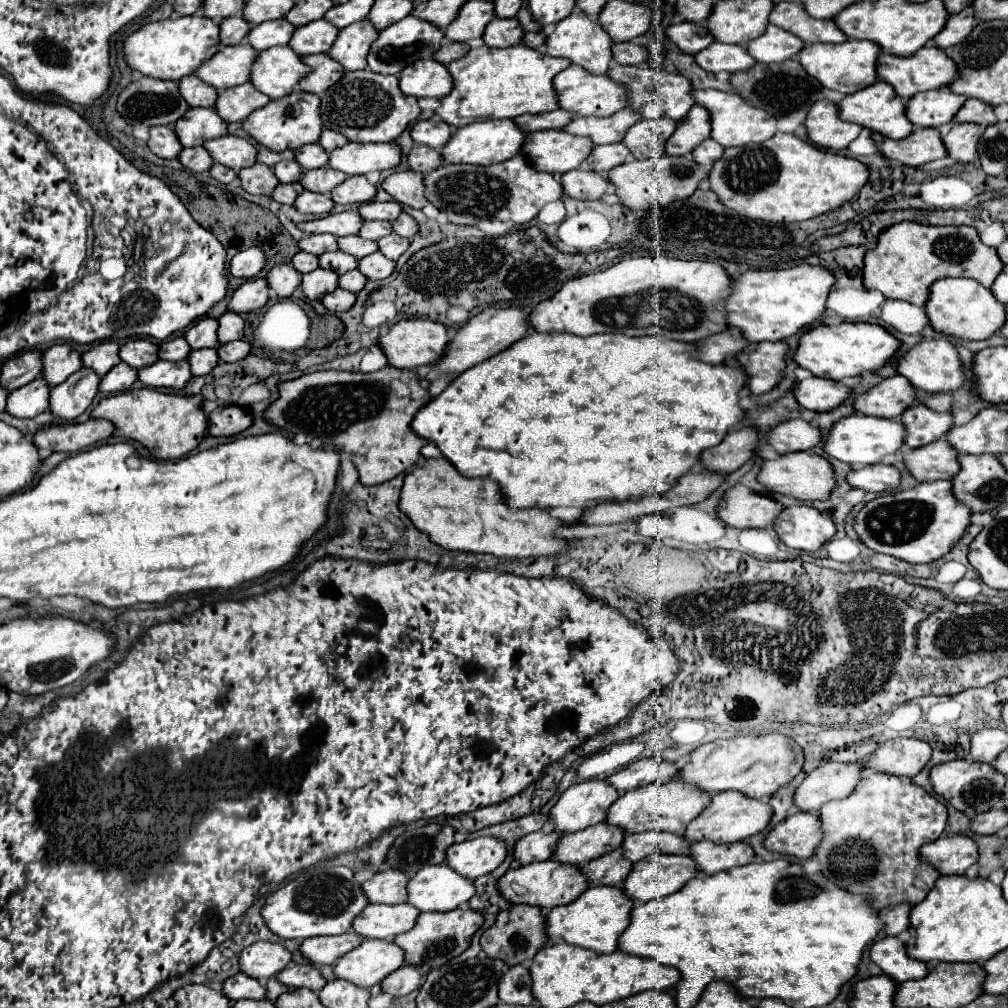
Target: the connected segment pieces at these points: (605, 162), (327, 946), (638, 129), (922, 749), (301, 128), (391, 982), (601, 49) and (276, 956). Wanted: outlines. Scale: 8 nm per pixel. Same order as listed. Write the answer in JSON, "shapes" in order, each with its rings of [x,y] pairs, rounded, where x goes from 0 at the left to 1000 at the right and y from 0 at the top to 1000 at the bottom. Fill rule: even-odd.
{"shapes":[[[[617,141],[615,143],[591,145],[591,149],[587,149],[587,153],[583,157],[583,165],[595,173],[603,173],[607,167],[619,163],[621,157],[625,157],[625,153]]],[[[341,925],[337,929],[313,929],[302,933],[298,944],[312,956],[331,956],[337,948],[345,946],[345,942],[351,942],[361,933],[363,931],[357,931],[353,925]]],[[[649,117],[631,121],[619,135],[619,143],[629,157],[651,157],[659,153],[659,141],[671,131],[671,121],[665,117]]],[[[887,732],[877,736],[857,760],[871,766],[905,772],[921,758],[923,752],[925,742],[921,736],[909,732]]],[[[292,89],[290,93],[268,99],[266,105],[256,107],[250,111],[242,121],[242,129],[258,143],[266,145],[268,149],[280,151],[280,149],[294,149],[302,143],[315,141],[321,125],[317,121],[317,97],[313,93],[306,93],[300,89]]],[[[399,958],[397,962],[385,966],[379,976],[381,976],[381,982],[385,982],[389,988],[403,988],[407,986],[409,982],[417,980],[417,974],[419,974],[419,966],[417,962],[413,962],[413,958]]],[[[573,12],[552,24],[552,30],[542,40],[542,54],[563,58],[567,63],[573,63],[589,73],[601,73],[607,62],[607,44],[609,42],[605,34],[593,24],[593,20],[587,20],[583,18],[583,14]]],[[[254,935],[240,942],[238,962],[258,974],[264,974],[268,968],[274,968],[290,952],[290,944],[276,935]]]]}

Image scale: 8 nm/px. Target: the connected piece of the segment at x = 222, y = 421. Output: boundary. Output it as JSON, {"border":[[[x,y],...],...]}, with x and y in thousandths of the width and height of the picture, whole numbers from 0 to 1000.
{"border":[[[218,403],[206,413],[208,433],[234,433],[250,421],[248,409],[238,403]]]}

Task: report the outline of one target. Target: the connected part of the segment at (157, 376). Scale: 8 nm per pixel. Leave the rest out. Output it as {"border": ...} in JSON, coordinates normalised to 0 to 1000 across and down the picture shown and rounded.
{"border":[[[157,357],[151,363],[139,365],[137,377],[147,385],[181,387],[190,377],[190,369],[188,369],[188,363],[187,363],[187,357],[183,357],[183,359]]]}

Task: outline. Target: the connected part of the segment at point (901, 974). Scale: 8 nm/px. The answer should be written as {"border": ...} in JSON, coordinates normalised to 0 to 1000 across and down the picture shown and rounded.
{"border":[[[881,929],[877,933],[871,933],[863,940],[863,950],[867,956],[875,960],[877,966],[885,968],[891,976],[899,972],[913,972],[921,966],[921,958],[917,954],[909,954],[907,950],[901,950],[897,942],[897,935],[893,935],[887,929]]]}

